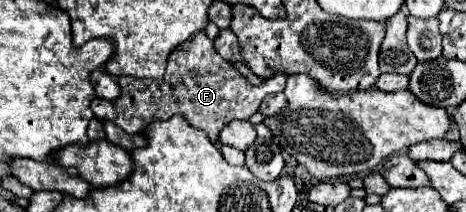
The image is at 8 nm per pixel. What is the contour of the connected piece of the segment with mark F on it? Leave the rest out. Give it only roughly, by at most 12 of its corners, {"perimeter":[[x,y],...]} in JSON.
{"perimeter":[[208,35],[168,57],[162,81],[120,77],[92,111],[126,133],[184,115],[212,143],[286,87],[252,87]]}

